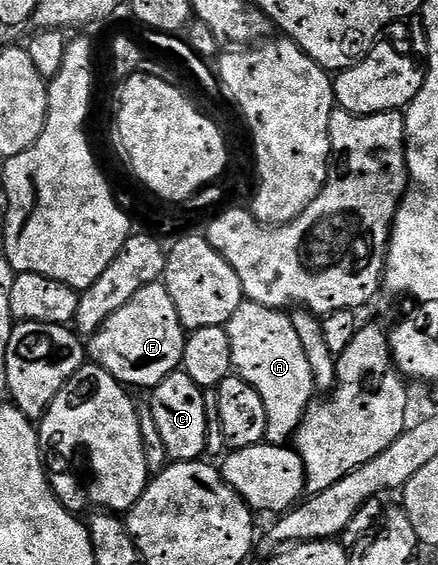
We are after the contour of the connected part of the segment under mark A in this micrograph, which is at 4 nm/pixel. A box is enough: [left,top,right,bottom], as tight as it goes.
[227,302,316,445]

